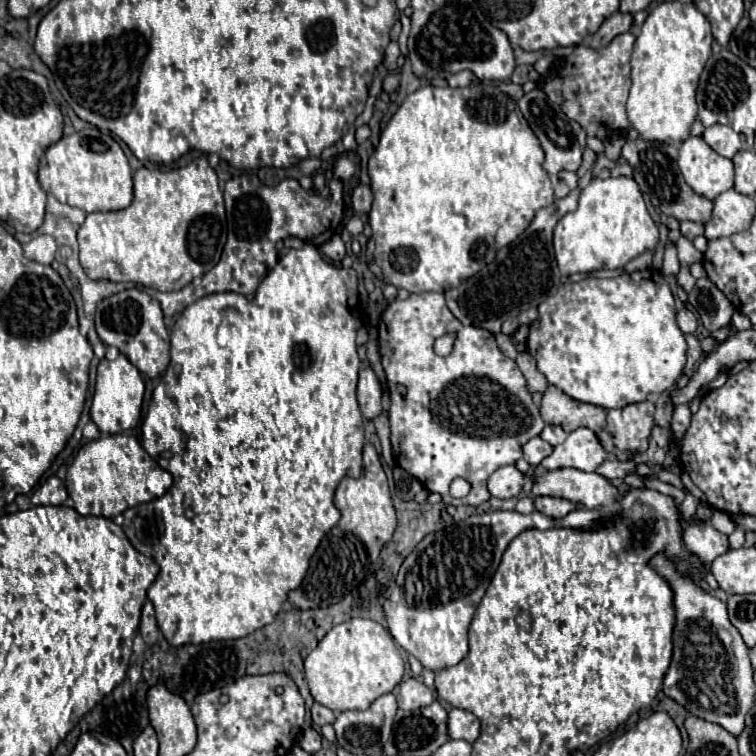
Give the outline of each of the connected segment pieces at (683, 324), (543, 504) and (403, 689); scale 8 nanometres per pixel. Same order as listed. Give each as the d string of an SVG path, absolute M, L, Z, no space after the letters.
M681 308L677 312L677 324L685 334L693 334L697 328L697 318L693 316L693 312L689 312L687 308Z
M537 496L533 502L535 502L535 510L539 510L541 514L551 516L551 518L561 518L561 516L565 516L567 512L575 510L575 504L569 502L569 500L565 500L565 498Z
M411 678L399 684L399 708L417 710L429 706L429 702L433 702L433 692L423 682Z

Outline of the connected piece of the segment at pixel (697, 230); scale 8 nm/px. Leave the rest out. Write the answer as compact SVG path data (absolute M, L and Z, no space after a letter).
M681 222L681 234L689 240L697 238L703 234L703 226L701 224L695 224L695 222Z

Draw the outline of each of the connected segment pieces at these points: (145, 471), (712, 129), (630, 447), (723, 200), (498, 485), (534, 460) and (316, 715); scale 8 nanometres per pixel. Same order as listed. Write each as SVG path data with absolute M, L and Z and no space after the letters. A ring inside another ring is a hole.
M127 434L105 436L83 444L79 456L75 456L71 468L67 470L69 497L81 516L93 514L115 518L131 506L161 498L171 484L173 476L143 450L135 436Z
M713 124L705 130L703 140L721 156L733 158L735 152L741 150L741 136L731 128L723 124Z
M549 386L543 394L543 400L541 400L541 418L545 420L545 424L557 424L567 434L579 426L589 426L597 434L603 448L609 454L617 456L619 460L631 460L635 454L647 450L649 434L653 430L653 412L655 412L655 404L649 400L629 404L623 410L607 410L601 406L573 400L571 396L567 396L565 392L561 392L555 386Z
M731 188L719 194L713 200L713 204L715 204L713 216L704 228L704 236L707 240L731 236L751 226L755 216L755 200L751 196L739 194Z
M503 466L489 476L489 492L495 498L513 498L521 492L525 476L515 466Z
M539 436L531 438L525 446L523 446L523 458L531 464L531 466L539 466L543 458L547 458L553 452L553 446L547 444L545 440L541 440Z
M319 702L313 704L311 716L313 716L313 722L315 722L317 726L325 726L325 724L333 724L333 722L335 722L335 712L329 710L329 708L325 708L325 706L319 704Z

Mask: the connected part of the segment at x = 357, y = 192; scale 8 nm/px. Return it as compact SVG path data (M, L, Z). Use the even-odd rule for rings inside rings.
M355 186L353 194L351 194L351 204L353 204L353 210L359 212L359 214L365 214L371 210L371 202L373 202L373 194L371 194L371 188L369 186Z

